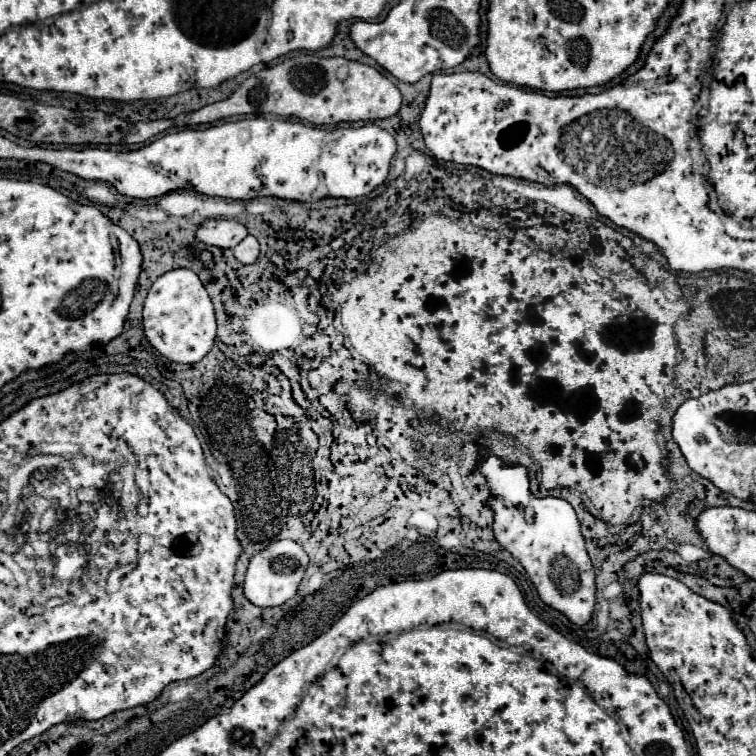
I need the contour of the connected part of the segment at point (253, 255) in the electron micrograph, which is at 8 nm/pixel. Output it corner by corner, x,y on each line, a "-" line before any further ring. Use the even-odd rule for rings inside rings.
248,235
246,239
242,239
236,249
234,249
234,255
236,259
242,263
242,265
252,265
258,261
258,255
260,255
260,243
256,241
256,237

